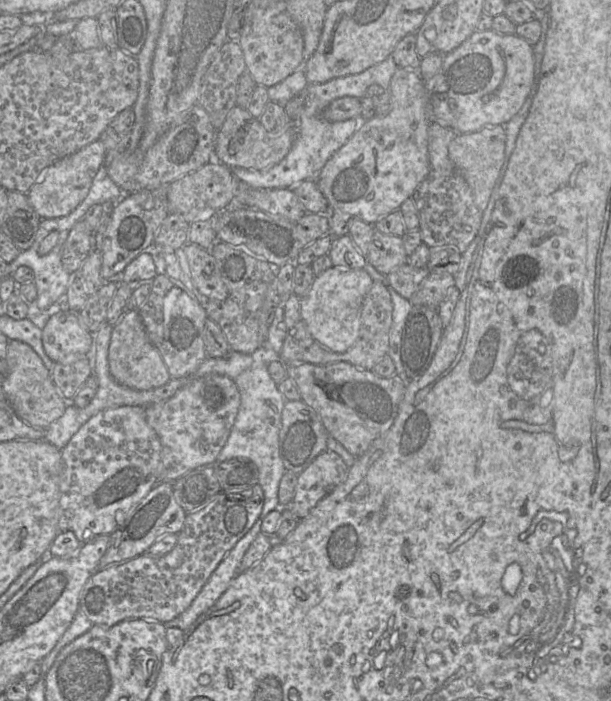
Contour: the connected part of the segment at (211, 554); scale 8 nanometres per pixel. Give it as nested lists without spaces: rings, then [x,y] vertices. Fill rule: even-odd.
[[[259,484],[243,491],[218,494],[205,507],[187,514],[178,533],[177,544],[169,553],[159,557],[145,553],[129,561],[97,570],[82,589],[80,609],[93,625],[99,626],[112,626],[129,619],[152,619],[161,623],[173,620],[191,605],[225,555],[252,528],[263,505],[264,492]]]

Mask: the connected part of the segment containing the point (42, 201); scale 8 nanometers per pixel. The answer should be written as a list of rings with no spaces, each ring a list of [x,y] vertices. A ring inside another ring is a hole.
[[[97,140],[74,154],[66,156],[49,166],[26,193],[29,203],[41,219],[54,219],[69,215],[87,197],[94,177],[104,165],[106,149]]]

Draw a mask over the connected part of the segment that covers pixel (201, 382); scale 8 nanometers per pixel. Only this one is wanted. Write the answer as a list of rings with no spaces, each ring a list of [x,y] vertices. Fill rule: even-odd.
[[[210,373],[199,378],[192,377],[189,383],[178,389],[168,400],[146,406],[146,420],[161,443],[158,483],[173,482],[200,466],[216,464],[217,457],[228,440],[240,404],[240,392],[235,381],[227,376]]]

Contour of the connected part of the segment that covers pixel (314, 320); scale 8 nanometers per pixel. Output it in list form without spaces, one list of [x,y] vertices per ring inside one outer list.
[[[330,267],[317,275],[300,299],[301,319],[312,337],[335,353],[344,353],[356,342],[360,331],[362,302],[374,280],[364,269]]]

